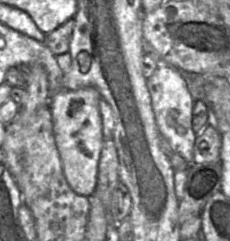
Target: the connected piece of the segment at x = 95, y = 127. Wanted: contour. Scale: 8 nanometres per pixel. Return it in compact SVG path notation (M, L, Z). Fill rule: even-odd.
M94 87L78 90L60 89L50 99L55 144L62 162L63 174L71 189L81 195L93 195L98 163L104 138L99 110L101 95Z

